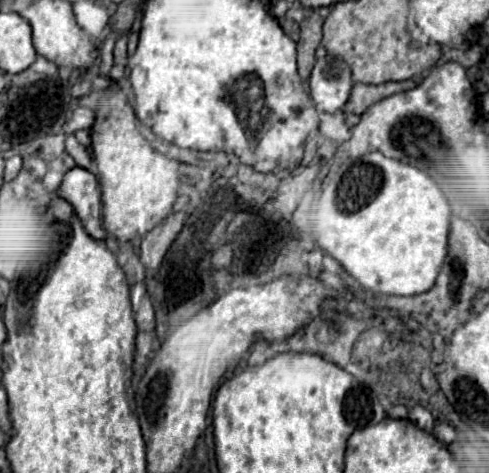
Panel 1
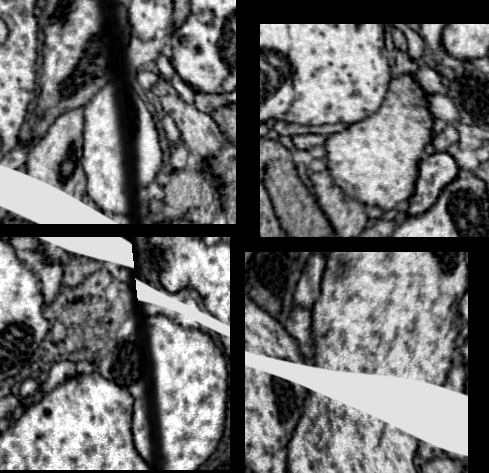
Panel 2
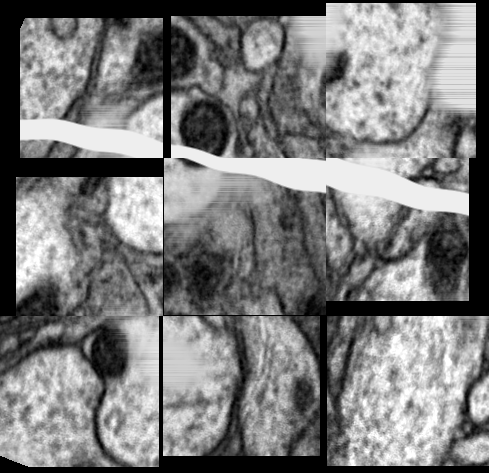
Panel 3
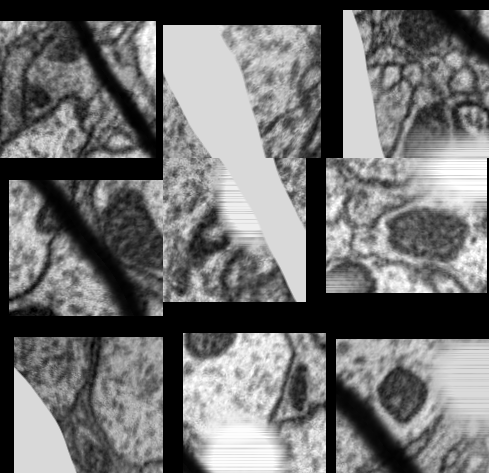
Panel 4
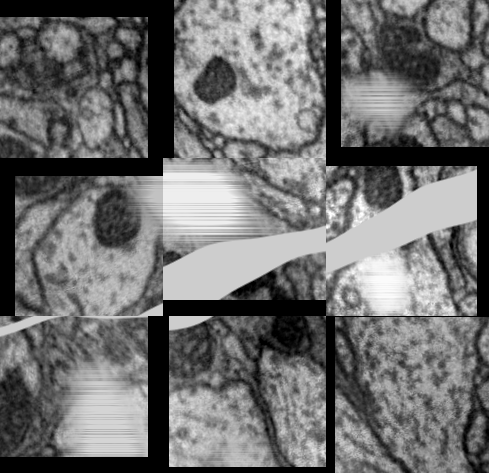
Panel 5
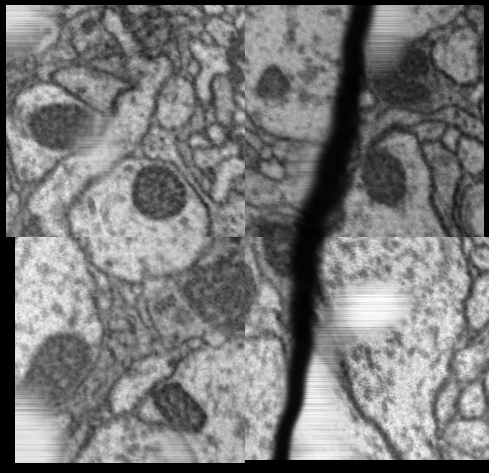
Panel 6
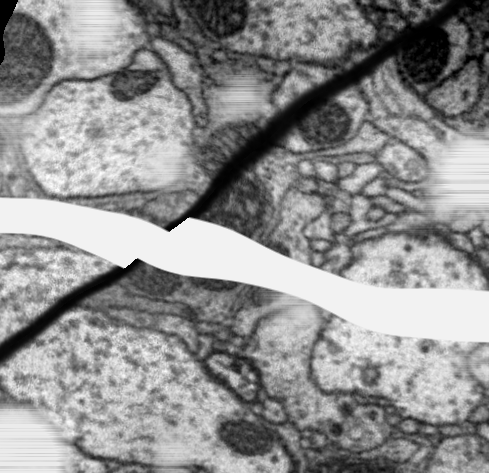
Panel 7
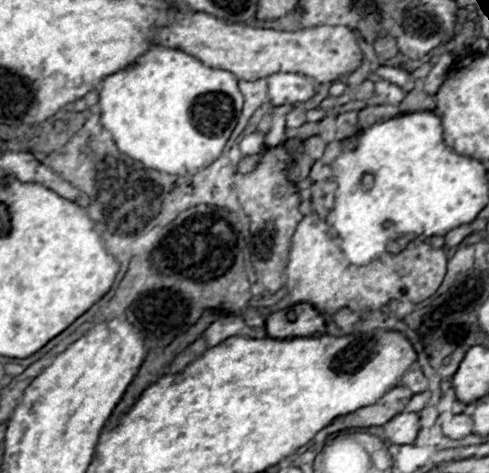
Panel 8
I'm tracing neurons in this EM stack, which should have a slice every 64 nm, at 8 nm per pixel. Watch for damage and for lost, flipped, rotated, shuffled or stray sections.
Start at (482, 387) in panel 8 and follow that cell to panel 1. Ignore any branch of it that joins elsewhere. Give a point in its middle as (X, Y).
(8, 37)

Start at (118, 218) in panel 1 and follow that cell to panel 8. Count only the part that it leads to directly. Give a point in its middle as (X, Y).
(318, 272)

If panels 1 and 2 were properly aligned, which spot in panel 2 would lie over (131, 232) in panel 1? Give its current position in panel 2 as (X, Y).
(381, 206)

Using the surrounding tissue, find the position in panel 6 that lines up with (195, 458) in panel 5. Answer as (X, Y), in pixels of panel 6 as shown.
(233, 414)

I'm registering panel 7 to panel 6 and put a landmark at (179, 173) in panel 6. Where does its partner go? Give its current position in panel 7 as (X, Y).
(333, 145)

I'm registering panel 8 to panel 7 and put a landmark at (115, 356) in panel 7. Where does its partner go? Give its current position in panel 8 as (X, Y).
(201, 396)

